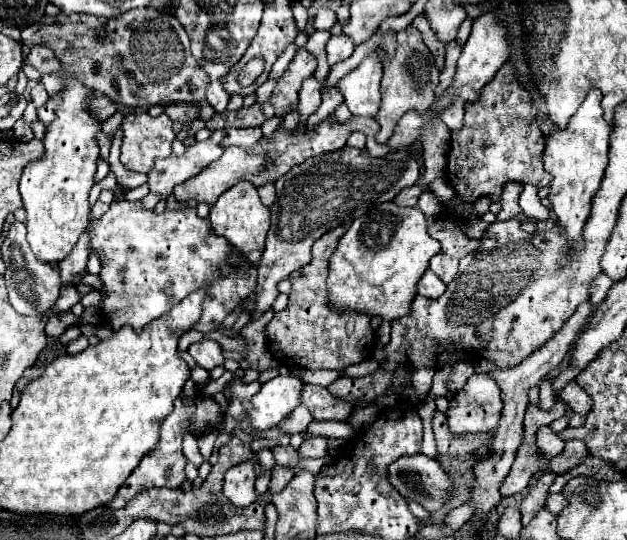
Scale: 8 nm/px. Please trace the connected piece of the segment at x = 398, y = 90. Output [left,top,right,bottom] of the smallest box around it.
[375,27,439,145]

